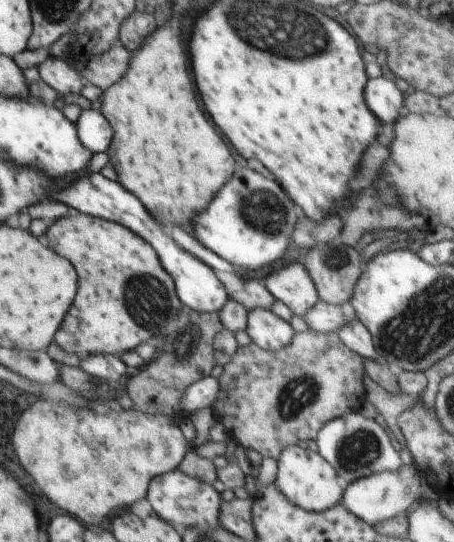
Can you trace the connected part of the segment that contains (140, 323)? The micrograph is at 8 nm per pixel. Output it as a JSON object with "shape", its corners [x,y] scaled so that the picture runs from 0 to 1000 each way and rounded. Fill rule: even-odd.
{"shape":[[[159,384],[152,386],[152,397],[134,404],[137,408],[123,408],[101,430],[106,452],[115,452],[115,459],[123,459],[132,470],[154,474],[159,489],[172,500],[176,530],[154,574],[145,577],[123,614],[123,633],[141,648],[170,655],[181,668],[203,655],[262,657],[291,649],[322,625],[346,624],[341,618],[348,618],[357,607],[366,607],[361,614],[374,611],[405,565],[392,550],[379,511],[357,496],[344,463],[322,445],[313,445],[300,430],[291,430],[286,423],[260,411],[225,408]]]}

